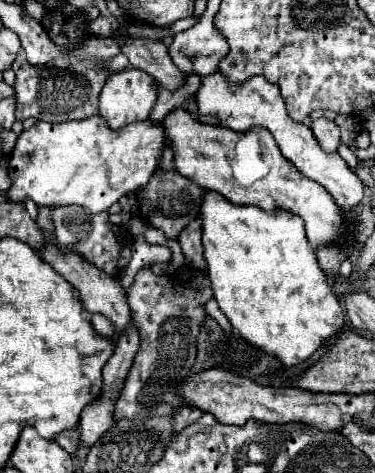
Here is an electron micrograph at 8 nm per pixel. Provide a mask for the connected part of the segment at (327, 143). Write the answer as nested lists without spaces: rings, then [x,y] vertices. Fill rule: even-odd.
[[[316,119],[312,125],[312,133],[316,135],[320,147],[326,151],[326,153],[336,153],[338,147],[340,147],[340,129],[336,127],[334,121],[330,119]]]

